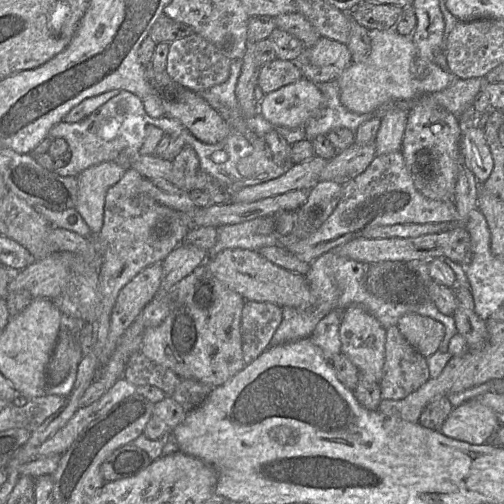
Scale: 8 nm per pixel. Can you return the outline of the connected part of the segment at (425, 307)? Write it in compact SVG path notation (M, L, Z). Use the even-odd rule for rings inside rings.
M333 250L324 253L310 263L310 269L305 279L310 288L310 300L302 307L282 307L283 318L277 328L270 346L277 346L287 342L307 338L312 335L319 321L332 309L360 305L372 314L386 330L391 326L397 326L399 319L407 313L418 313L442 323L445 327L445 335L439 347L439 351L447 352L452 336L458 332L453 316L441 313L432 302L424 302L418 305L394 304L373 295L365 285L368 265L341 257Z

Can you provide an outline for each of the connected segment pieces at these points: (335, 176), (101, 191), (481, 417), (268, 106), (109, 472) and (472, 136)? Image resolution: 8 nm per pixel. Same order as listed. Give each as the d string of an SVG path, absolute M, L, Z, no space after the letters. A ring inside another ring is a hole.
M354 142L348 148L338 151L320 173L318 181L333 181L341 185L361 174L376 156L375 143L360 145Z
M102 162L82 171L78 176L78 194L75 209L97 235L104 222L104 205L108 189L120 181L124 167L115 162Z
M469 400L453 408L440 432L450 438L472 445L485 444L500 425L495 412L478 402Z
M302 76L298 81L264 95L259 113L274 127L295 129L316 116L323 105L318 85Z
M129 443L115 450L101 465L106 482L134 476L146 469L153 459L146 451Z
M476 124L467 126L460 142L463 161L472 171L479 184L490 176L494 161L485 138L484 128Z

